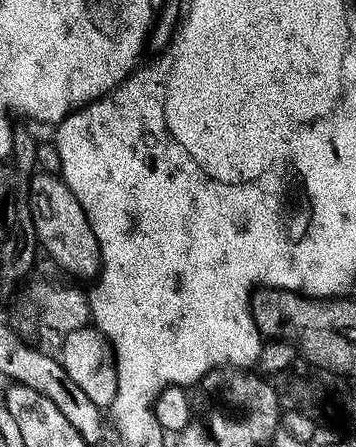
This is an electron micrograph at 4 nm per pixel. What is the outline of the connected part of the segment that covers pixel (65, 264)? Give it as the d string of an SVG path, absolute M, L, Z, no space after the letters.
M35 172L30 179L30 201L32 223L35 224L35 235L41 252L71 278L97 278L100 273L98 240L88 223L88 215L84 215L84 207L80 207L76 195L72 195L61 176L57 173Z

